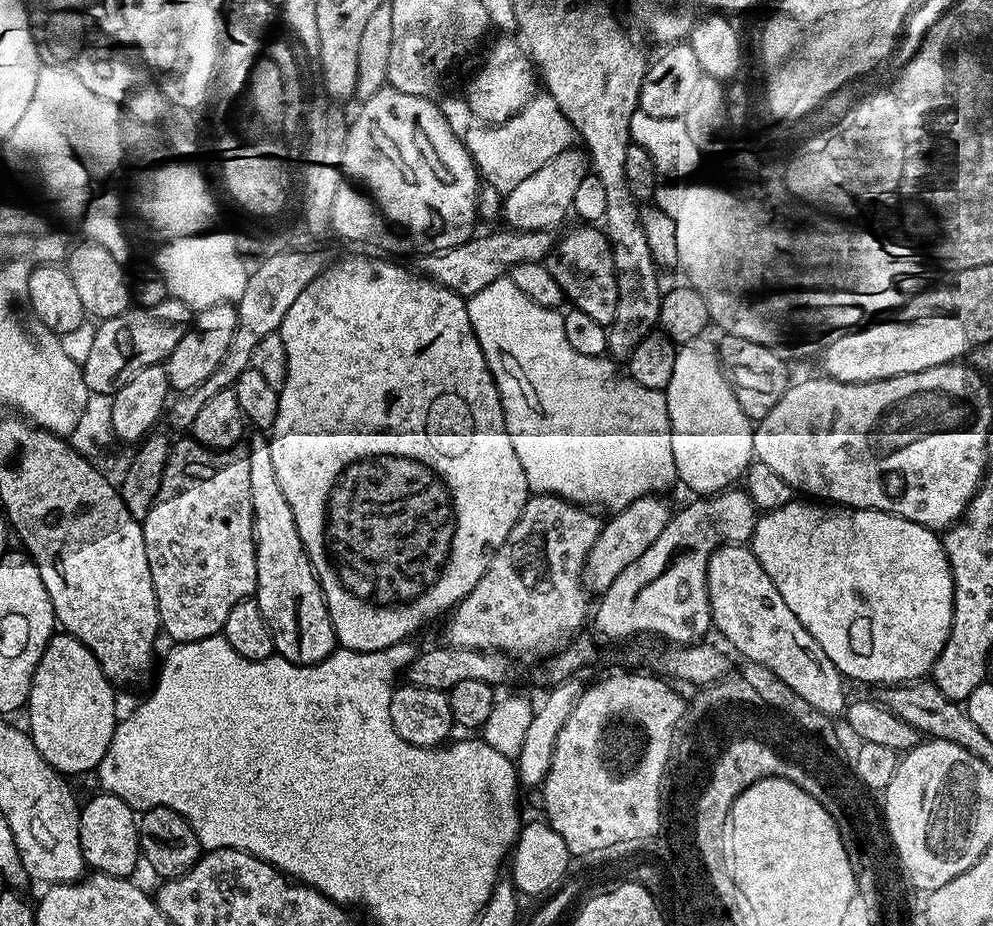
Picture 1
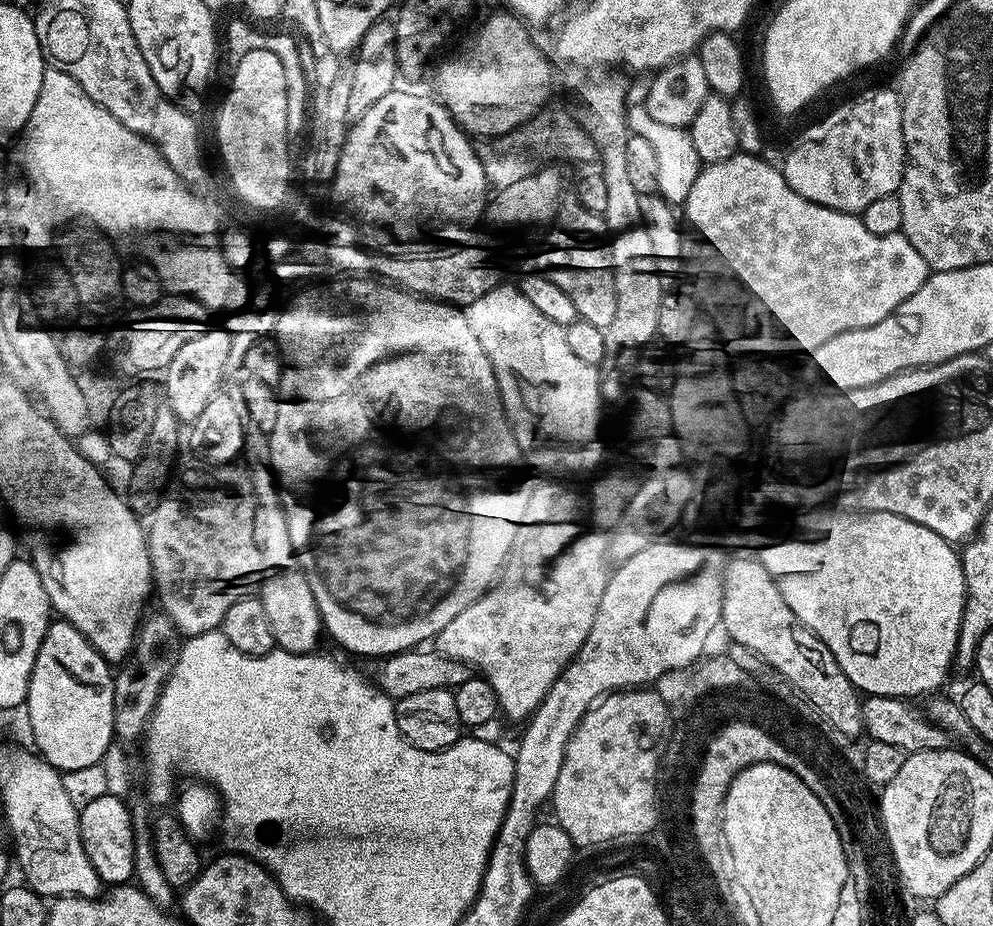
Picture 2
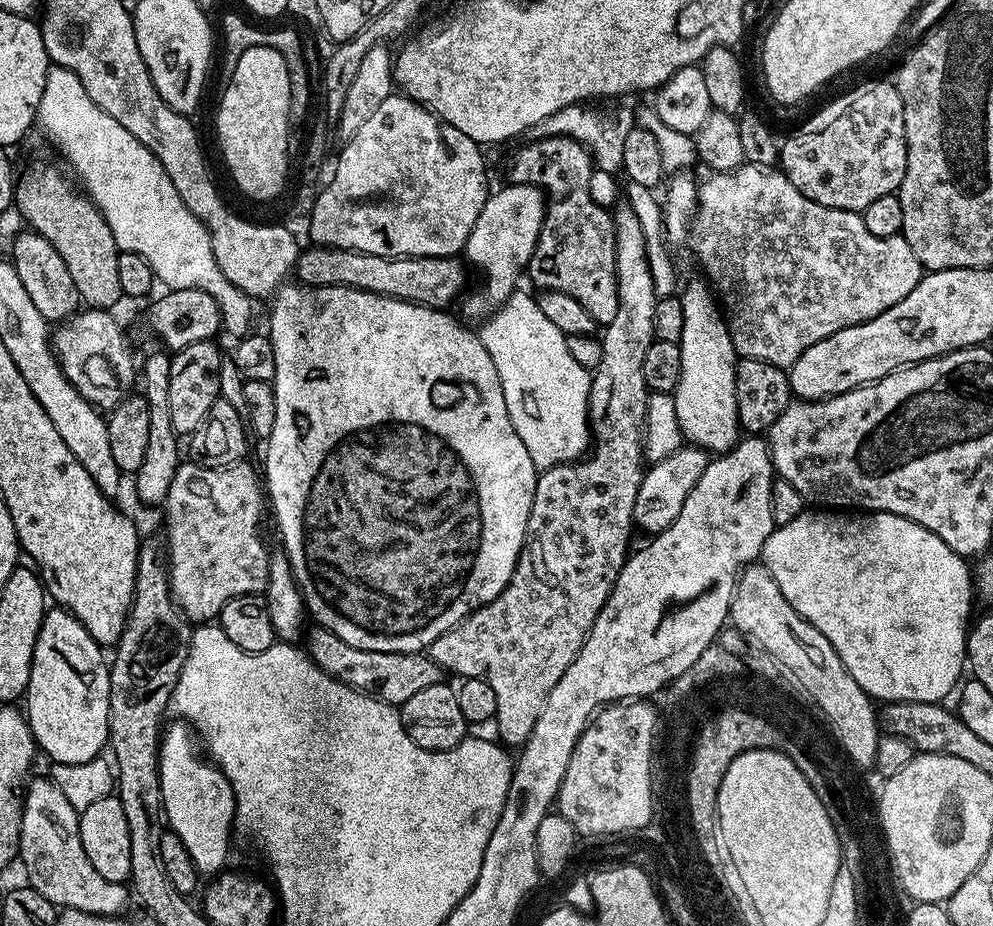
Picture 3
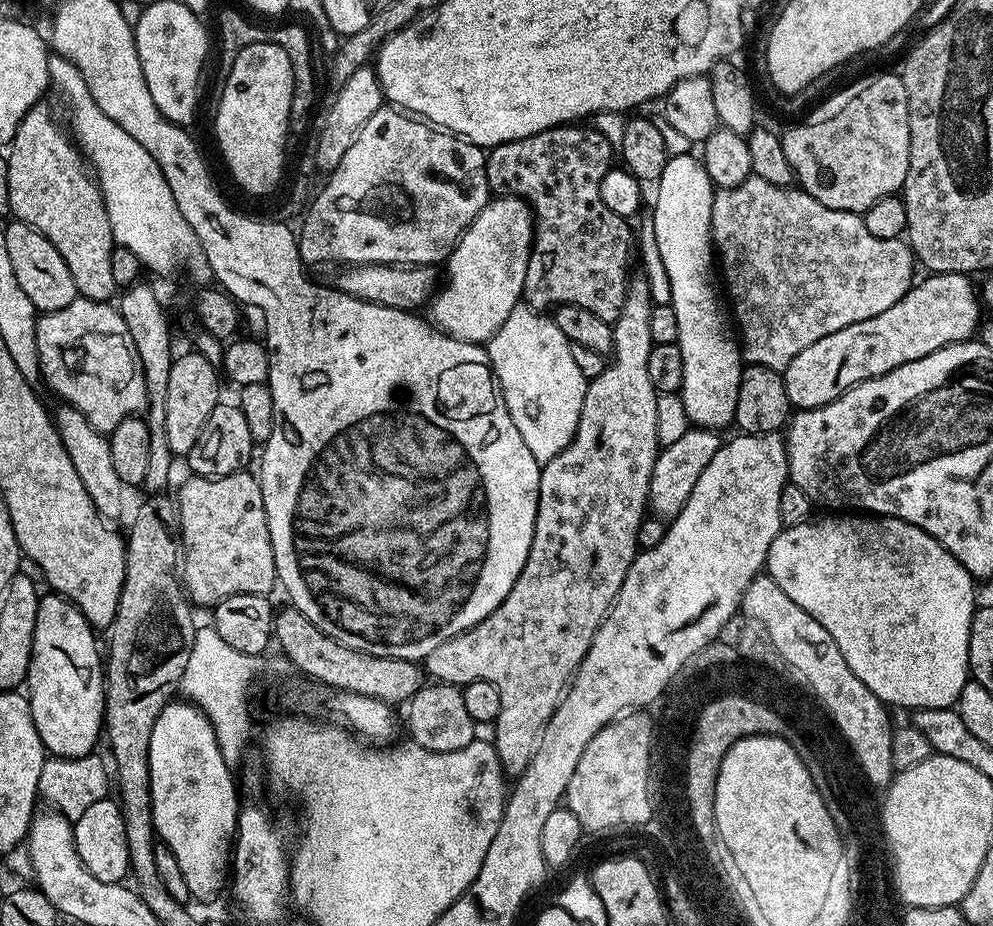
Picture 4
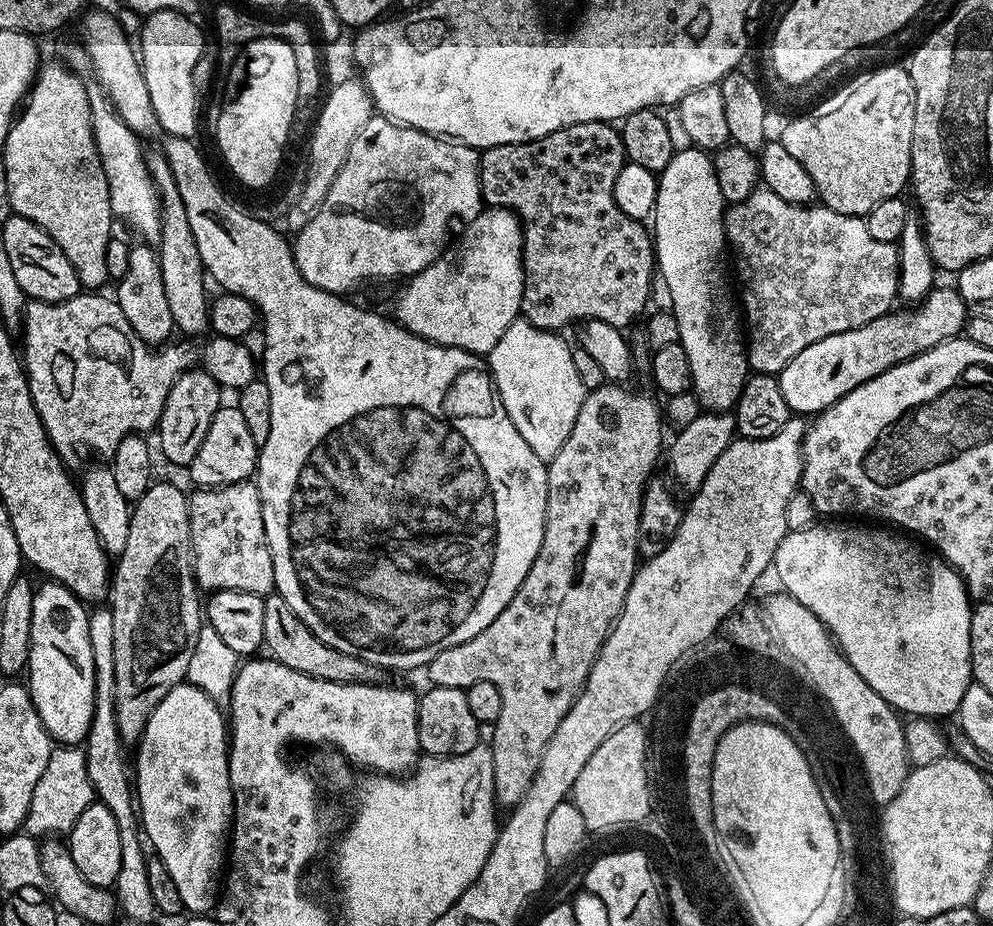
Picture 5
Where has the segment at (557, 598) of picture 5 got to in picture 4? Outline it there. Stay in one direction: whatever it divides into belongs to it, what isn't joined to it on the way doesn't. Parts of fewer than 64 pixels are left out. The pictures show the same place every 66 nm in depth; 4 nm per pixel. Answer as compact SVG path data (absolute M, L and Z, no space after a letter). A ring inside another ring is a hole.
M629 279L624 305L618 314L618 318L611 325L613 346L610 359L605 363L602 374L598 378L588 381L588 389L582 398L582 414L578 418L576 436L570 442L570 446L566 446L566 450L562 450L554 458L543 461L540 469L538 514L534 522L534 538L532 539L530 554L526 558L526 566L522 570L522 574L518 574L510 594L506 594L506 598L500 603L498 610L494 610L489 616L482 618L482 622L475 624L468 632L458 634L446 642L442 642L442 646L437 646L435 650L430 650L430 654L426 654L426 658L422 662L425 673L433 681L441 684L463 686L470 682L481 680L482 682L490 682L490 686L494 686L498 690L498 698L502 698L502 710L498 714L496 721L494 721L494 729L496 728L494 743L496 753L500 759L500 765L504 768L505 777L508 778L518 777L526 770L526 766L530 762L532 753L536 750L536 745L540 739L541 732L543 732L546 726L546 722L551 718L554 710L560 704L560 697L564 695L568 685L571 684L572 678L576 675L578 666L582 662L582 658L586 658L586 650L590 650L590 642L594 642L594 634L598 634L598 626L602 626L602 622L608 617L608 611L612 609L612 604L616 600L618 590L622 590L622 582L626 578L626 574L630 570L630 566L634 562L638 551L636 542L638 530L640 529L640 524L646 519L650 478L654 474L654 462L657 456L660 455L662 447L658 434L659 395L654 382L650 382L649 373L650 350L653 346L652 339L650 338L650 314L653 307L654 299L652 300L651 286L644 280Z

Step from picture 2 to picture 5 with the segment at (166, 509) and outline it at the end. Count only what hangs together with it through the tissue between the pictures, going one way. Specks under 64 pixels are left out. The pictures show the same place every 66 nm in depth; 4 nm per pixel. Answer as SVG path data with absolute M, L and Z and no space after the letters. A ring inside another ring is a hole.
M252 480L196 490L188 496L188 513L192 562L201 589L209 593L218 592L221 588L242 590L263 597L275 589L274 562L270 558L270 546L262 522L260 491Z

